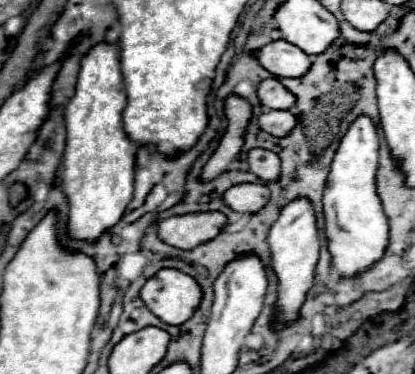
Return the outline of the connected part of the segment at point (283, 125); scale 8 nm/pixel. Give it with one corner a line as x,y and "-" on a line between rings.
262,108
262,114
258,116
258,126
276,138
282,138
288,136
290,130
296,126
296,116
288,110

